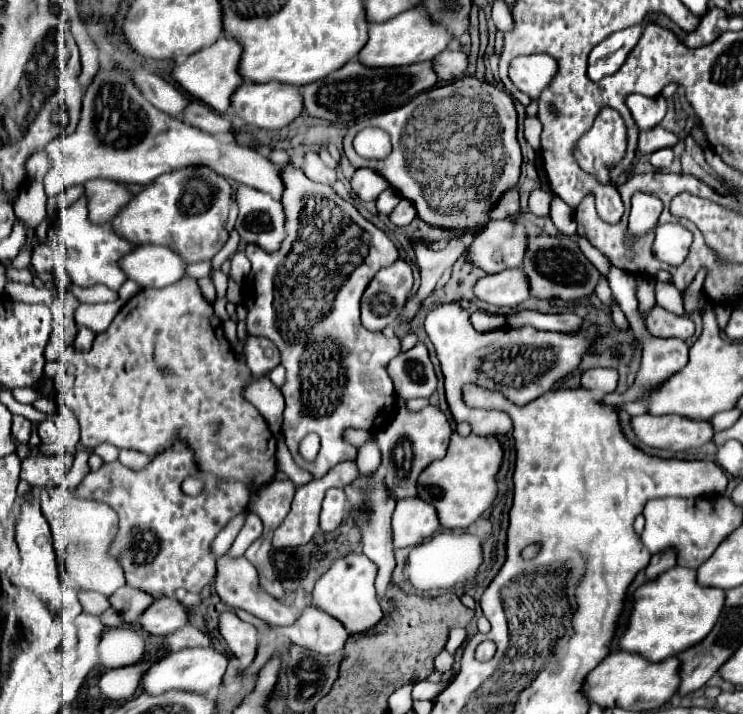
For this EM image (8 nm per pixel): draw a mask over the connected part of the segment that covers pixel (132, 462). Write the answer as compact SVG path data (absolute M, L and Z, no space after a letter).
M123 449L123 451L119 453L119 461L121 461L125 467L129 467L129 469L139 471L139 469L143 469L143 467L149 463L149 457L147 457L145 453L137 453L137 451L127 451L127 449Z

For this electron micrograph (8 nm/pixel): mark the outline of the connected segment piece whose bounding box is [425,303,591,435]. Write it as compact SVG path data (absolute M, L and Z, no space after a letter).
M445 303L433 309L425 319L425 331L437 351L437 359L441 361L449 411L455 423L467 421L473 435L507 435L511 429L511 419L503 411L467 407L459 397L459 391L467 383L495 389L515 405L527 405L547 393L555 381L577 369L581 355L591 351L587 331L549 333L533 327L503 327L489 333L477 333L467 319L467 311L459 303Z

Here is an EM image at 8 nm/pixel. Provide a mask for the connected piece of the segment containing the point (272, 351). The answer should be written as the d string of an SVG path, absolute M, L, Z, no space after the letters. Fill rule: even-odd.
M247 337L245 361L253 377L267 377L281 363L281 355L275 343L271 343L271 339Z

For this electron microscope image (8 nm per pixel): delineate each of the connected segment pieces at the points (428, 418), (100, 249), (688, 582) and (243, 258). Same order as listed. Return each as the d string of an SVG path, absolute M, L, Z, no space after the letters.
M397 399L399 411L397 415L385 425L385 429L377 431L377 447L381 451L381 469L385 471L385 485L395 495L395 501L417 497L419 491L415 487L415 479L419 479L421 471L433 463L435 459L443 459L449 437L451 437L451 425L445 413L441 413L437 407L427 405L425 409L413 413L405 407L403 399Z
M87 197L77 199L69 207L65 207L62 213L57 213L57 235L59 235L60 244L65 245L67 249L69 259L65 261L65 267L71 273L75 285L91 287L101 283L113 291L119 291L119 287L127 281L127 275L119 267L119 259L129 255L137 245L117 235L111 223L91 223L87 213Z
M673 567L635 591L629 627L621 635L621 649L639 653L649 661L663 661L701 643L715 627L725 603L725 591L697 583L697 571Z
M237 251L231 259L231 275L235 281L243 281L247 275L249 275L249 269L251 269L251 263L247 259L247 255L243 251Z

